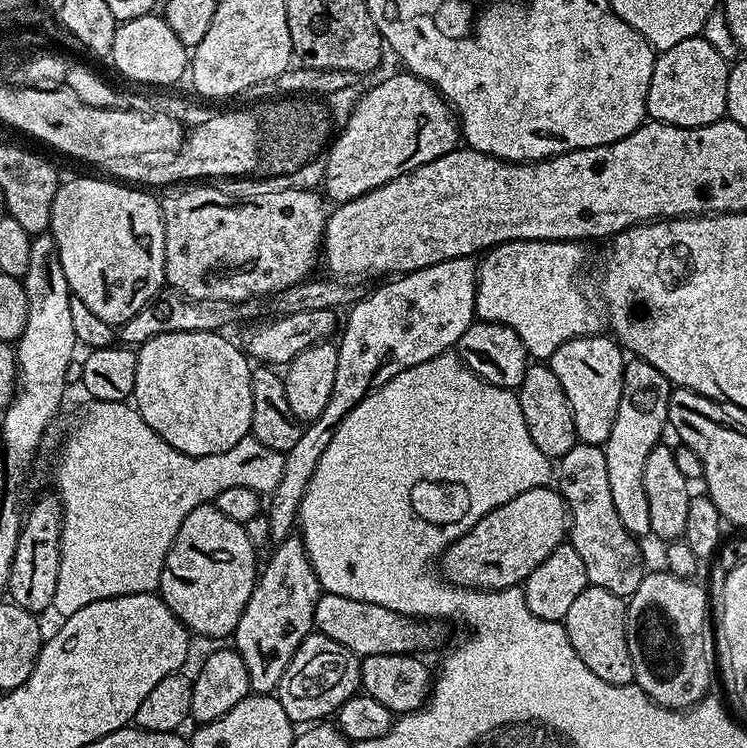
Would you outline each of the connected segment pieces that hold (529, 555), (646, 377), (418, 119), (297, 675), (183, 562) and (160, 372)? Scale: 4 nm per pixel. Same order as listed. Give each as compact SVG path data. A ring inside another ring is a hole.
M552 486L531 488L490 510L490 514L444 551L443 579L457 588L479 588L482 592L515 588L523 585L559 544L565 543L569 532L570 517L564 495Z
M629 359L624 366L624 377L622 378L622 398L618 402L618 414L614 427L610 430L610 438L602 445L606 454L606 471L610 478L610 494L614 497L614 510L618 510L618 519L622 521L622 526L631 536L637 538L647 537L650 533L650 505L646 502L646 486L642 482L642 474L646 470L646 457L650 450L661 443L660 436L669 427L668 407L670 406L670 394L673 384L650 362Z
M399 71L374 85L357 102L340 137L338 132L331 141L322 181L323 195L329 201L345 204L418 166L426 166L426 162L456 151L461 143L460 122L440 91L413 72Z
M317 631L307 636L302 646L298 646L278 689L282 710L286 710L293 725L308 726L323 721L339 710L351 696L357 695L360 688L360 661L361 657L346 650L342 642L334 642L334 638L326 638Z
M215 503L199 504L190 514L186 514L186 522L178 526L178 534L166 554L166 562L162 566L162 578L158 595L164 599L166 606L180 621L189 633L209 636L212 640L220 640L223 636L231 637L242 618L242 610L246 610L246 602L250 602L250 594L256 589L258 579L258 550L246 538L243 524L234 522L234 518L226 518Z
M179 332L178 334L158 334L139 345L138 374L134 378L131 399L134 406L146 418L146 426L154 430L174 450L191 456L222 454L252 430L254 414L254 394L250 394L250 378L253 365L249 357L239 347L227 340L220 332Z

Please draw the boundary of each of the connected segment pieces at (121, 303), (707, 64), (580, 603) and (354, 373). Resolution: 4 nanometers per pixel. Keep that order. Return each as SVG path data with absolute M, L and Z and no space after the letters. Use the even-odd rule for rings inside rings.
M92 176L65 179L54 194L50 235L56 240L58 254L62 258L62 271L66 273L72 295L82 298L91 312L102 318L102 322L121 326L165 287L166 234L161 201L148 193L151 191L107 179L95 180Z
M703 35L694 38L686 38L686 42L678 42L678 46L670 46L670 50L659 53L654 62L654 74L650 74L650 90L646 94L646 106L648 107L648 116L651 119L669 124L670 126L678 126L679 128L697 128L698 126L710 126L714 122L725 119L726 116L726 82L728 81L729 61L724 61L724 56L711 44L710 41L704 40Z
M591 586L578 594L564 615L562 623L570 638L570 646L574 646L574 654L578 654L578 658L582 658L582 662L590 666L591 672L602 678L602 682L631 684L636 679L630 646L626 642L627 617L625 597Z
M473 257L450 258L434 266L416 268L412 272L397 275L389 279L392 280L389 284L374 289L369 296L368 293L361 295L347 309L348 321L345 324L343 321L342 331L338 336L338 374L334 374L334 390L330 394L330 402L319 418L304 428L302 438L298 438L298 446L284 453L282 478L270 494L272 505L269 508L267 505L266 515L270 522L270 541L273 545L281 544L287 536L293 535L298 524L300 503L310 486L310 478L314 478L314 470L318 470L318 462L322 462L322 454L326 454L326 446L330 446L334 430L342 422L342 418L346 418L348 411L375 388L382 387L390 382L390 378L402 374L402 370L410 370L410 366L422 366L422 362L430 362L430 358L451 353L459 345L462 334L466 334L466 330L477 319L477 271L478 264Z

